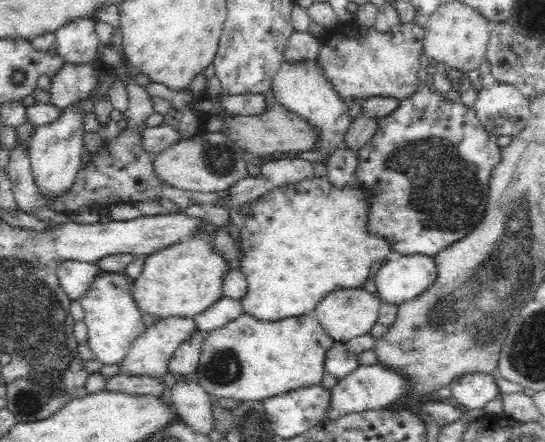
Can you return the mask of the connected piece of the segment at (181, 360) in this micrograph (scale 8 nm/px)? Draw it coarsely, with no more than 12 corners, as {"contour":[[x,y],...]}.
{"contour":[[195,329],[167,364],[168,372],[191,376],[203,336]]}

